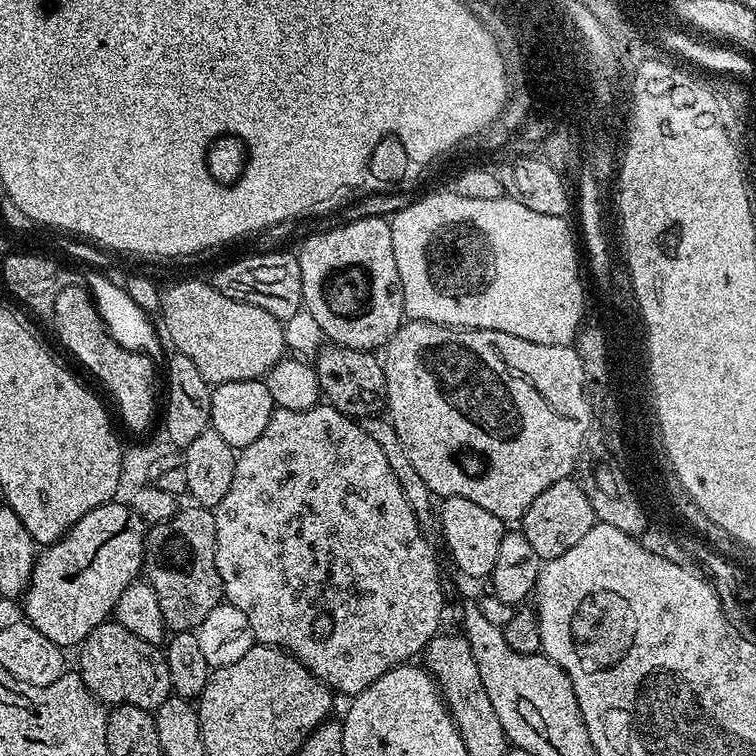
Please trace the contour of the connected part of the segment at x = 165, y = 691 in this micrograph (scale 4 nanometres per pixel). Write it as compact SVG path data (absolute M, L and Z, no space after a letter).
M115 622L100 624L87 636L83 644L79 645L78 652L80 652L78 673L83 680L84 687L96 696L97 701L103 702L105 705L129 704L154 710L158 706L162 706L162 702L166 702L168 696L173 695L167 655L157 645L138 638L138 634L130 634L130 630L126 630L126 626Z

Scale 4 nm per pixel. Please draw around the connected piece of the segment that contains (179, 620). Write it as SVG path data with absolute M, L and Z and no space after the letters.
M181 507L166 522L151 525L144 538L142 572L146 583L158 594L165 629L173 633L199 628L206 614L224 600L216 565L216 517L207 508L191 507Z

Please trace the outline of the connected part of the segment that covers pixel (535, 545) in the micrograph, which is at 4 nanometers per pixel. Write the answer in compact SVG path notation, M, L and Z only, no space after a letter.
M569 478L562 482L554 482L554 486L542 490L542 494L538 494L538 498L534 498L534 502L530 502L530 506L522 517L522 531L525 538L530 541L534 554L538 554L540 561L547 562L558 558L558 554L566 554L566 550L574 547L583 536L590 534L590 530L597 522L594 506L590 506L590 498L586 498L579 479Z

